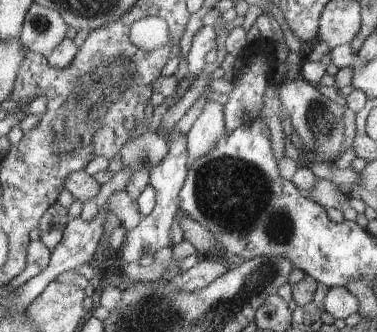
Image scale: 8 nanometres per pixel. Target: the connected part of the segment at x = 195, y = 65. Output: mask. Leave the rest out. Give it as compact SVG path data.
M203 25L195 33L192 45L186 56L187 75L199 78L207 66L207 54L217 48L217 31L214 25Z

